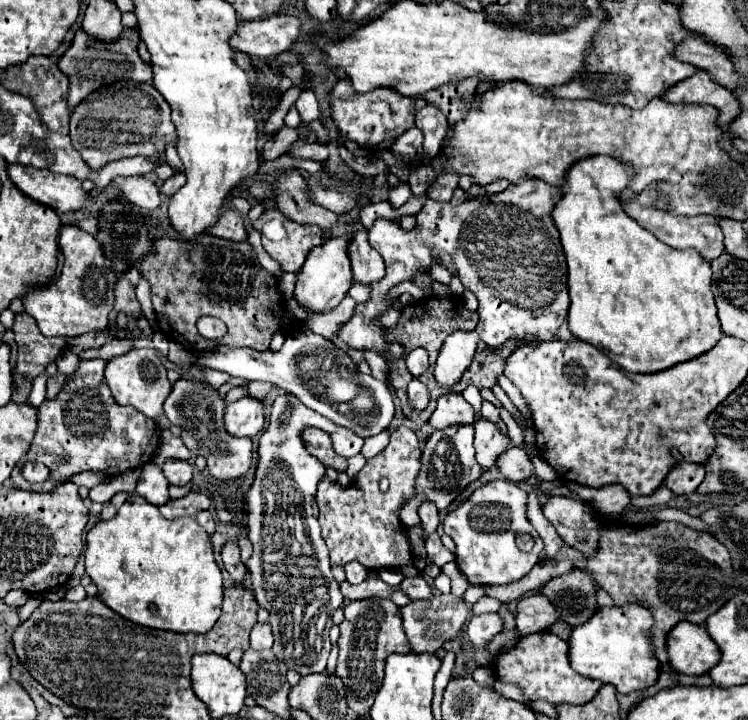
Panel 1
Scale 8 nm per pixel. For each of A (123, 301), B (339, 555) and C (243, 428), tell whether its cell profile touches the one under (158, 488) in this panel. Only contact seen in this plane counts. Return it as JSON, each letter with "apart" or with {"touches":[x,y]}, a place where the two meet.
{"A":"apart","B":"apart","C":"apart"}

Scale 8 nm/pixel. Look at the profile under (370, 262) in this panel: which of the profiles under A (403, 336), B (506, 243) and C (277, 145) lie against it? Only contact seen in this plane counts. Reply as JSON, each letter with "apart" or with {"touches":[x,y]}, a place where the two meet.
{"A":"apart","B":{"touches":[381,258]},"C":"apart"}

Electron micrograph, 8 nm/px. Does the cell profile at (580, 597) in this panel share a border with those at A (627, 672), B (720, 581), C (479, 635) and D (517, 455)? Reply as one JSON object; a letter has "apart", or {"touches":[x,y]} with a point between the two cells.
{"A":{"touches":[587,619]},"B":{"touches":[592,578]},"C":"apart","D":"apart"}

